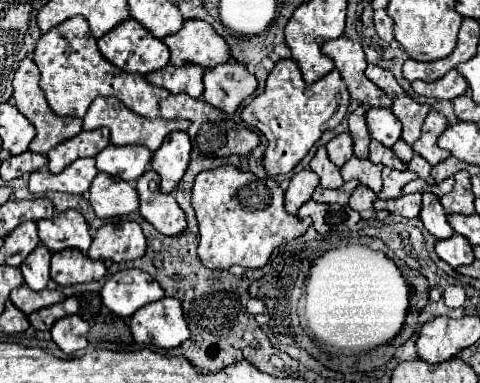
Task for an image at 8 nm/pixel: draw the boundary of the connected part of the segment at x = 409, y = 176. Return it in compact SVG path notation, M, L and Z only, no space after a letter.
M384 167L382 169L382 191L378 193L380 199L396 199L396 197L402 197L402 187L410 181L418 179L418 175L414 175L412 171L396 171L396 169L390 169L390 167Z

